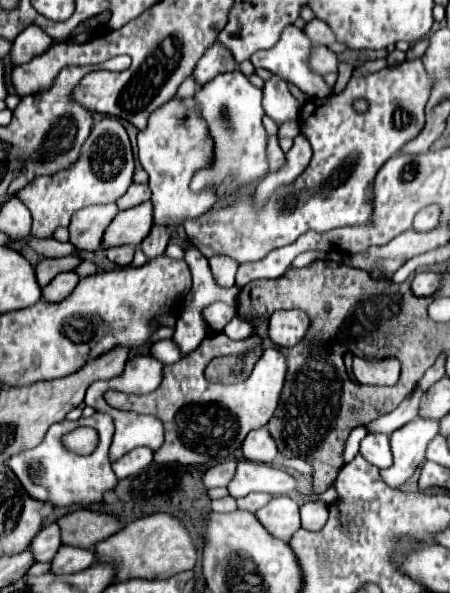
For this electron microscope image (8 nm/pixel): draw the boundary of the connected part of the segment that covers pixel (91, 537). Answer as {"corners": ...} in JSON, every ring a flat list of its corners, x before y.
{"corners":[[76,510,58,520,62,528,62,544,64,546,90,546,94,548,98,542,106,540,114,532,118,532,120,522,114,516,92,512,92,510]]}

